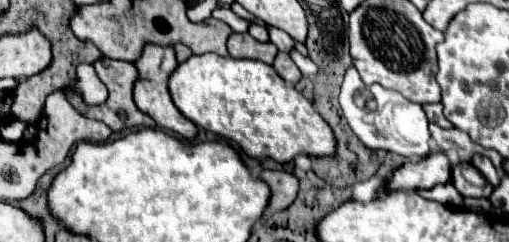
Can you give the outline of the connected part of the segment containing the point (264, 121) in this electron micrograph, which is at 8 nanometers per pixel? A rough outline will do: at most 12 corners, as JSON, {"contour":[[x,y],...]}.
{"contour":[[192,55],[170,73],[184,117],[250,157],[334,155],[268,63]]}

